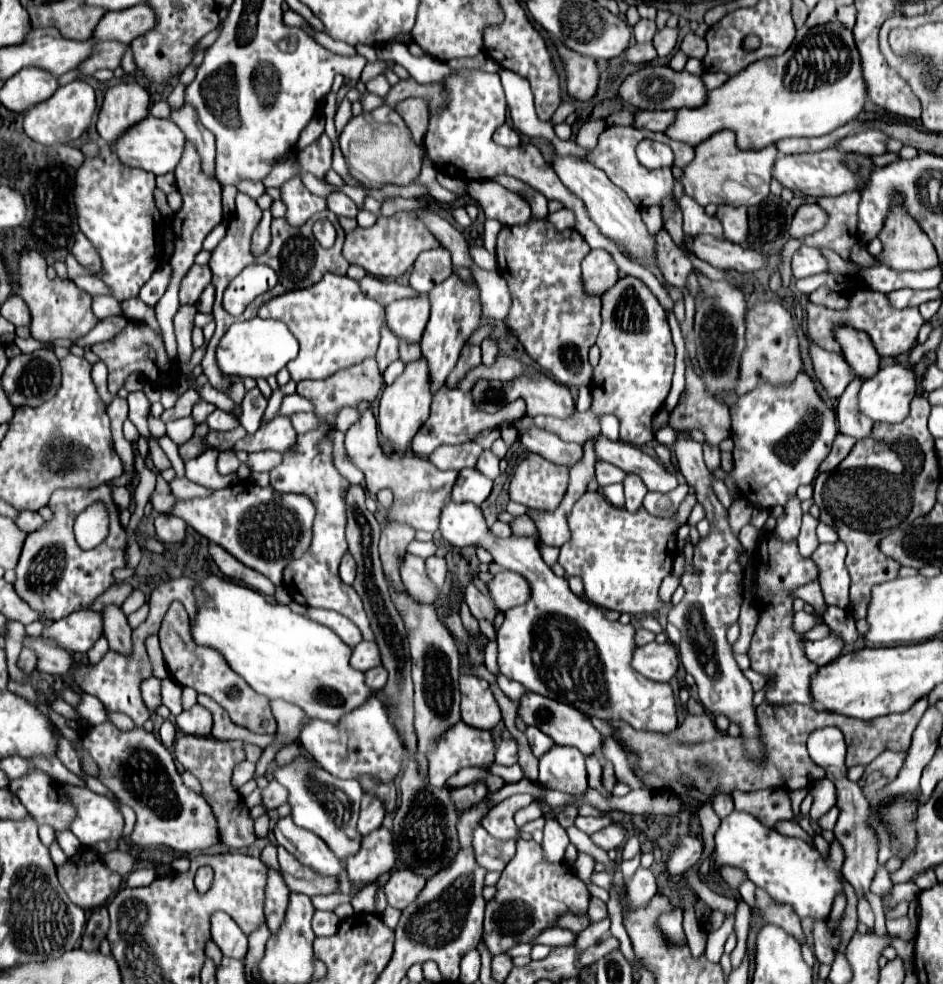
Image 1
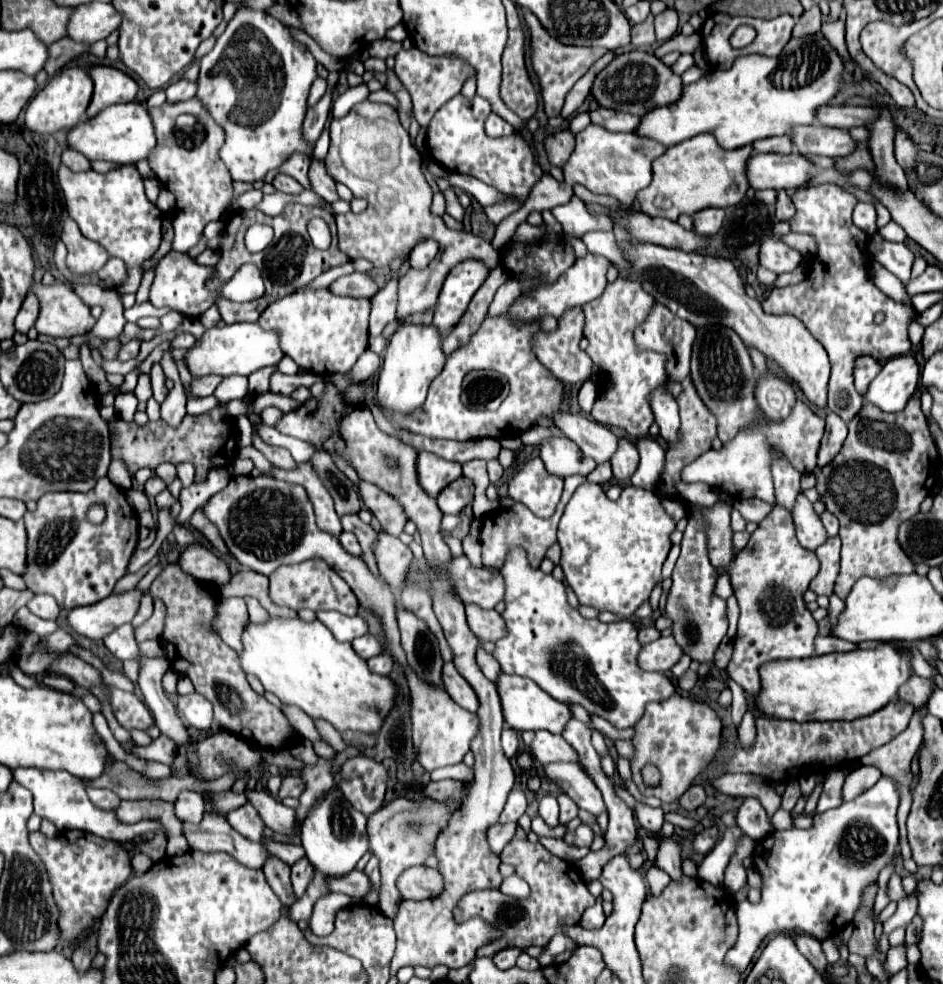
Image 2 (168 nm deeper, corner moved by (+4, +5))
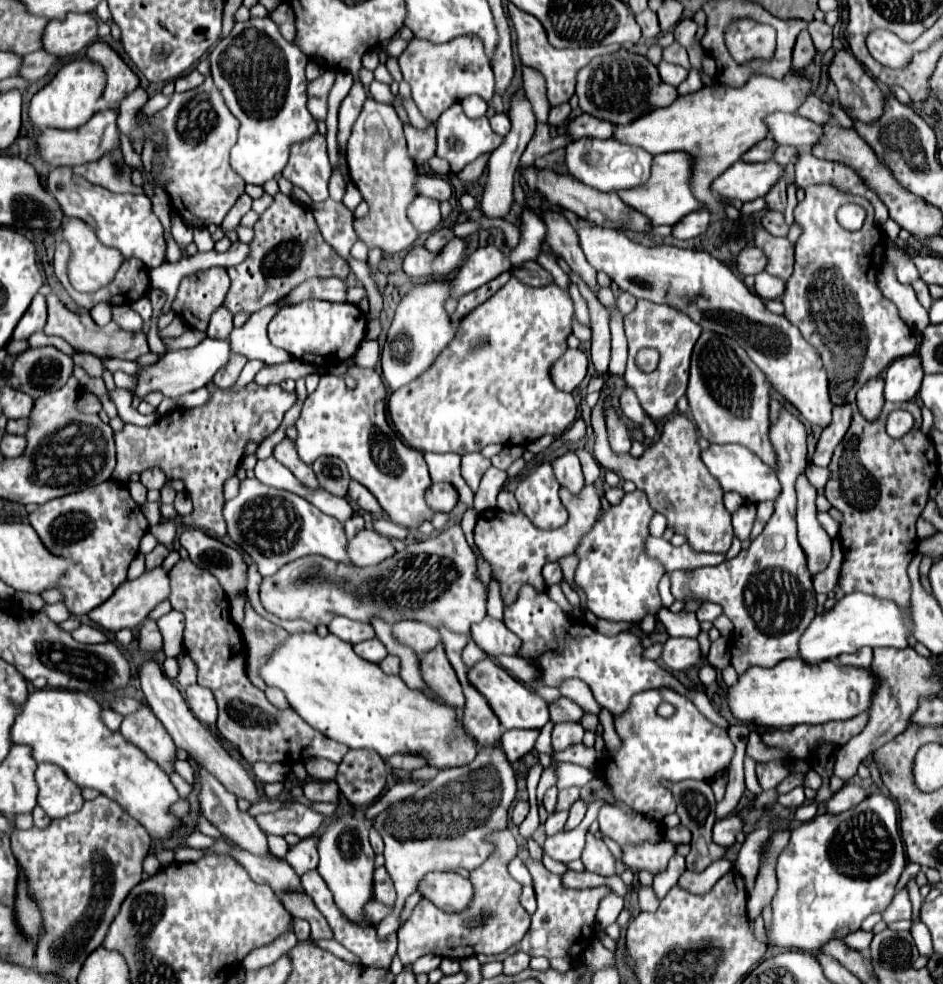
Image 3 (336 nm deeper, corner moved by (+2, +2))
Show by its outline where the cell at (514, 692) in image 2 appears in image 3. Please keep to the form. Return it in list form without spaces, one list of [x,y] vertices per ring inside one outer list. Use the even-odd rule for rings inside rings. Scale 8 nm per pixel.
[[[489,657],[481,663],[477,663],[477,667],[469,669],[469,681],[473,685],[477,685],[477,691],[481,691],[481,695],[485,695],[489,705],[493,705],[493,711],[499,717],[503,729],[515,729],[515,727],[541,729],[551,721],[549,719],[549,703],[539,693],[525,687],[507,669],[503,669]]]

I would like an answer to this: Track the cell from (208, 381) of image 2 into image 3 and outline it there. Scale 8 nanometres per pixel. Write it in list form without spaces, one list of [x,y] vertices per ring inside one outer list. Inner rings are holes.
[[[235,355],[233,363],[229,363],[229,367],[225,367],[225,371],[217,371],[217,375],[213,377],[213,385],[217,385],[219,389],[231,387],[237,381],[245,363],[247,363],[247,359],[243,355]]]

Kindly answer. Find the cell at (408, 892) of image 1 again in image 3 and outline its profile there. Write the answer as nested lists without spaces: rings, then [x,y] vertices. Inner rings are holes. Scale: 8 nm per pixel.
[[[429,873],[417,891],[443,911],[461,911],[471,899],[469,879],[457,873]]]

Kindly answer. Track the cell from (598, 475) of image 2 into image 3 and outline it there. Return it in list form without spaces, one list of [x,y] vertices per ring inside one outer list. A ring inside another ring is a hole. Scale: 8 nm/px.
[[[603,401],[597,403],[591,417],[597,435],[593,455],[599,461],[599,465],[605,467],[607,471],[617,473],[623,479],[633,481],[637,489],[645,491],[655,511],[667,517],[667,525],[673,527],[675,533],[683,533],[687,537],[691,549],[709,551],[709,553],[727,553],[733,539],[731,513],[723,507],[723,491],[721,487],[717,487],[717,481],[703,483],[703,477],[711,477],[711,475],[709,471],[705,471],[705,465],[701,461],[699,431],[695,423],[687,415],[677,413],[671,419],[667,419],[659,441],[647,447],[647,451],[639,459],[631,455],[625,455],[625,459],[621,459],[619,455],[613,455],[609,447],[601,403]]]

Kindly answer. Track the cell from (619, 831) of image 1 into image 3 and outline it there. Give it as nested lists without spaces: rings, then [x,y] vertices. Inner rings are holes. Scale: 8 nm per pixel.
[[[597,801],[597,803],[589,805],[585,819],[573,831],[563,831],[563,833],[557,833],[553,837],[547,837],[547,841],[543,845],[545,853],[561,863],[569,863],[573,859],[579,859],[583,853],[583,847],[585,847],[587,829],[597,819],[597,811],[601,805],[605,805],[605,801]]]

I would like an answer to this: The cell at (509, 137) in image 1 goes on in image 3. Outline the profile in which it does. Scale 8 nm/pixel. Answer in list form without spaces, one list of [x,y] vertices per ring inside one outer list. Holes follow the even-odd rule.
[[[497,113],[497,115],[491,117],[491,127],[493,127],[493,131],[497,135],[505,137],[511,131],[511,121],[509,121],[509,117],[505,113]]]

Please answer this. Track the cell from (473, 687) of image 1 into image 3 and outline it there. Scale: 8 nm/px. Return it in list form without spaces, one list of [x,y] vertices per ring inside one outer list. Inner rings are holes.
[[[437,647],[437,651],[429,651],[429,655],[421,657],[421,671],[425,683],[429,683],[429,687],[439,697],[443,697],[443,701],[453,705],[455,709],[465,707],[465,695],[451,663],[445,659],[443,647]]]

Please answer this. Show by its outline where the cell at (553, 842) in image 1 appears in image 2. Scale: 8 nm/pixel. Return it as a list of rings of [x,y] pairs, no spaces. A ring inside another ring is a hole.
[[[543,796],[539,802],[539,816],[549,824],[557,826],[559,824],[559,806],[555,796]]]

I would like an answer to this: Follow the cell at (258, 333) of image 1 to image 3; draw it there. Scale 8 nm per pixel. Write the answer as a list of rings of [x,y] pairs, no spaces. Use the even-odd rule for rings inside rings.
[[[205,337],[197,347],[169,351],[155,365],[149,365],[141,371],[139,385],[137,385],[135,393],[143,399],[151,391],[161,391],[165,397],[177,399],[185,393],[205,387],[219,369],[227,367],[231,355],[233,355],[233,351],[229,347],[229,339],[211,339],[211,337]]]

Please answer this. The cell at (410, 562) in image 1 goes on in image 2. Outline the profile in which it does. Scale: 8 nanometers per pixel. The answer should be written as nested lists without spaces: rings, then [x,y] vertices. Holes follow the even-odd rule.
[[[379,532],[379,540],[375,542],[375,562],[379,568],[379,576],[395,590],[405,586],[405,574],[409,570],[413,554],[409,546],[405,546],[399,538]]]

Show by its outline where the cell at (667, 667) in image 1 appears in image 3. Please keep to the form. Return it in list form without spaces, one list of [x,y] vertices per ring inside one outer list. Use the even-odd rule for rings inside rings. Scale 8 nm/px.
[[[669,637],[661,651],[661,661],[669,671],[683,671],[689,669],[699,661],[699,643],[697,639],[673,639]]]

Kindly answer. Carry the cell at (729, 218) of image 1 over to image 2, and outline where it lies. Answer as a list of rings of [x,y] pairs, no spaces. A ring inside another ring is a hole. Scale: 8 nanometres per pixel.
[[[705,208],[697,214],[693,214],[693,232],[699,232],[703,236],[713,236],[721,224],[723,224],[725,212],[721,208]]]

